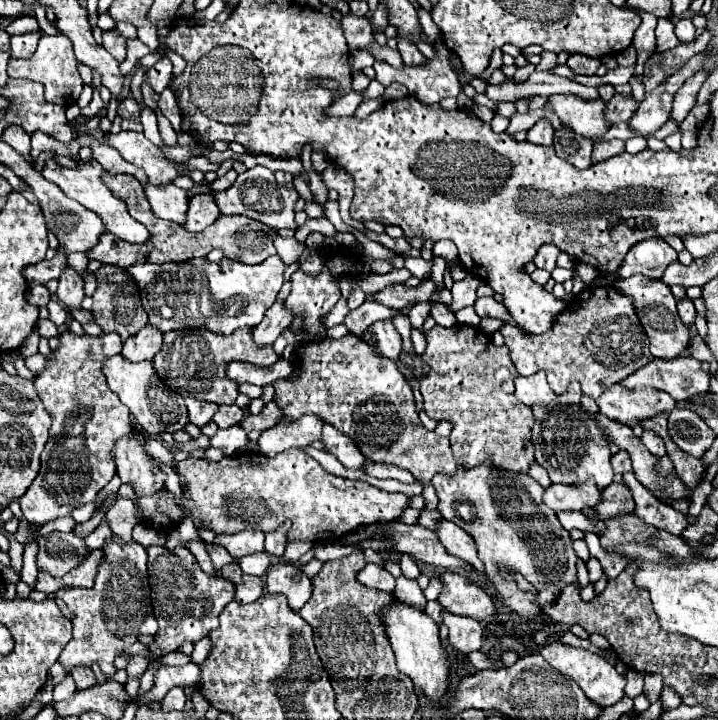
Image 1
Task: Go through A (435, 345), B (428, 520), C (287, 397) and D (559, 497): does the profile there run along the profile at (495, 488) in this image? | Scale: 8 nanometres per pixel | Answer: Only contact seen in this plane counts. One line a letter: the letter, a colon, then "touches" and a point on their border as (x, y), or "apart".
A: touches (492, 466)
B: touches (440, 512)
C: touches (445, 473)
D: touches (545, 504)

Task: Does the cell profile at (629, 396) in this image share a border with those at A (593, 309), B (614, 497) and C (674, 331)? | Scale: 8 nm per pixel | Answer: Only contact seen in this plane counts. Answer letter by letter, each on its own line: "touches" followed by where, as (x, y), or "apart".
A: touches (607, 386)
B: apart
C: apart

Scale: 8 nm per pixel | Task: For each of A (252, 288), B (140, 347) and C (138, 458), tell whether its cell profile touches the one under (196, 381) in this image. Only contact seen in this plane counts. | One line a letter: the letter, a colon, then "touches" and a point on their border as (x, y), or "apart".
A: touches (208, 329)
B: touches (161, 347)
C: apart

